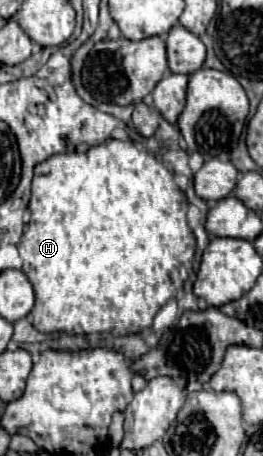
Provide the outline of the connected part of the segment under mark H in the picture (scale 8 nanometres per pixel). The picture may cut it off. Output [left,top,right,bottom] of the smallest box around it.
[20,139,196,335]

